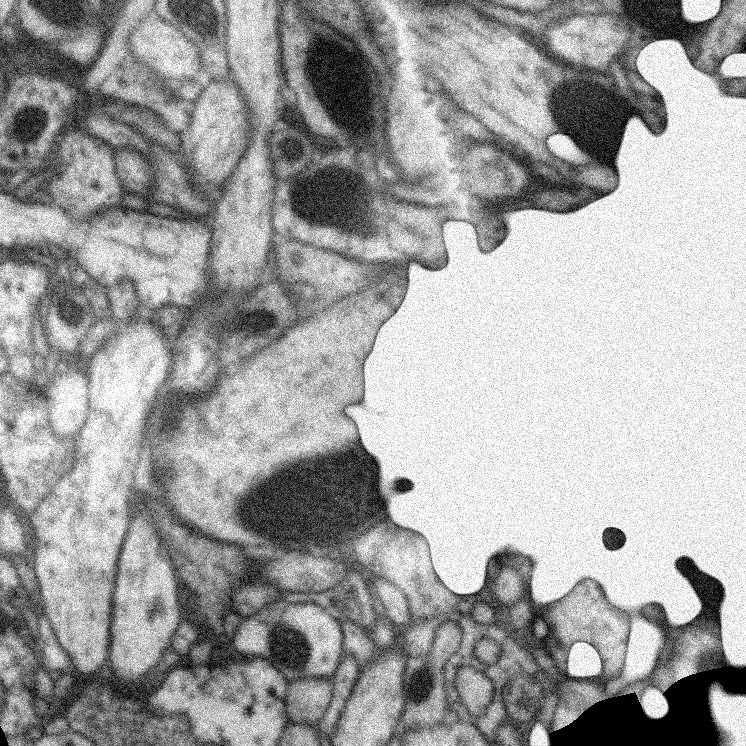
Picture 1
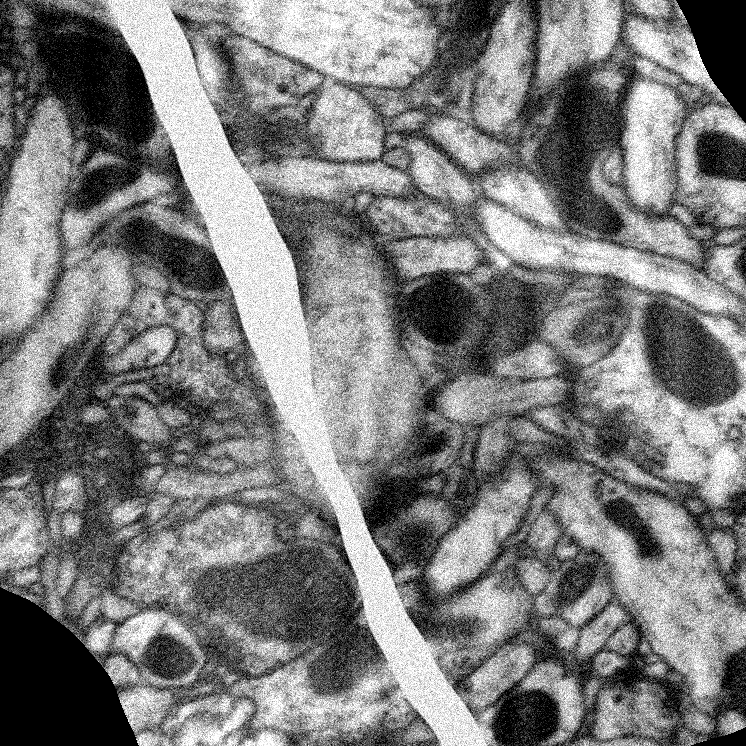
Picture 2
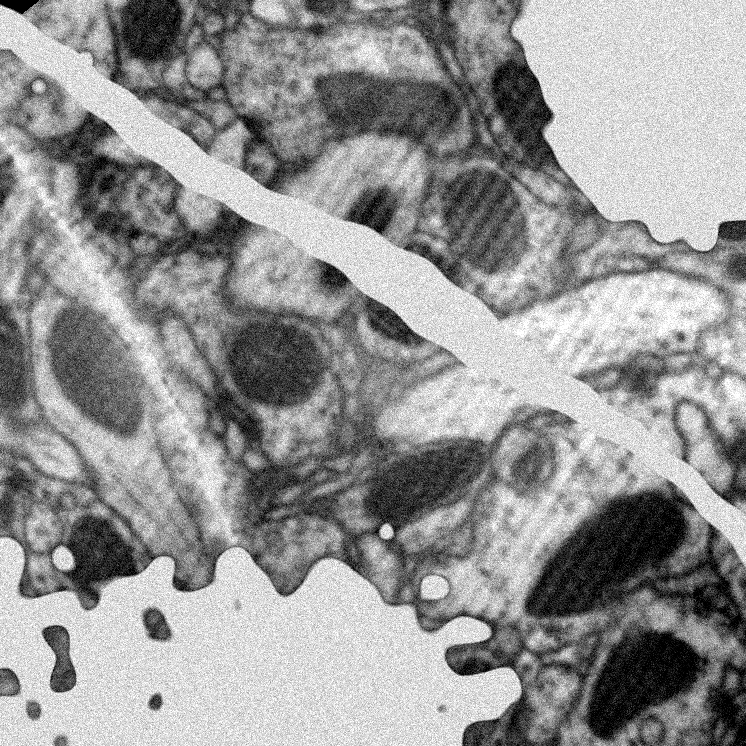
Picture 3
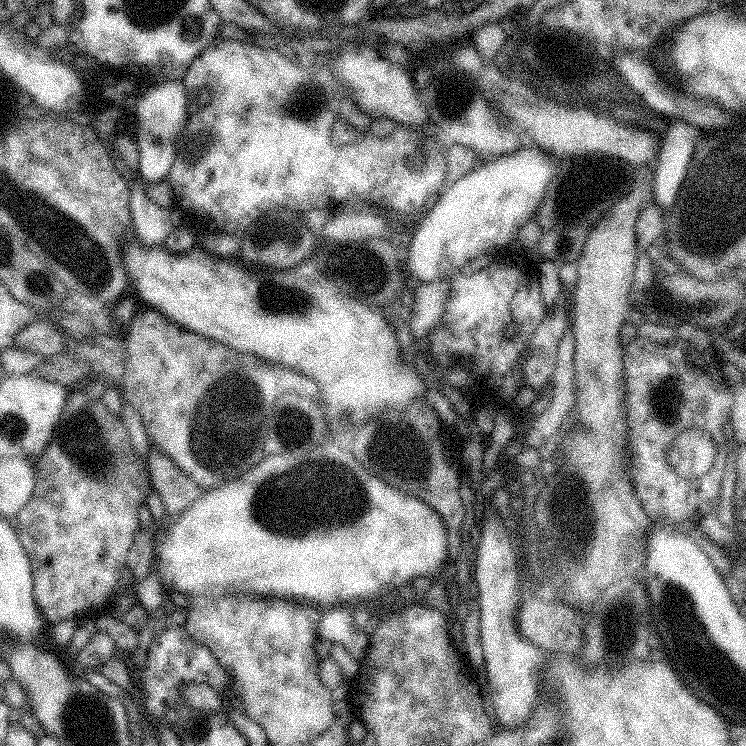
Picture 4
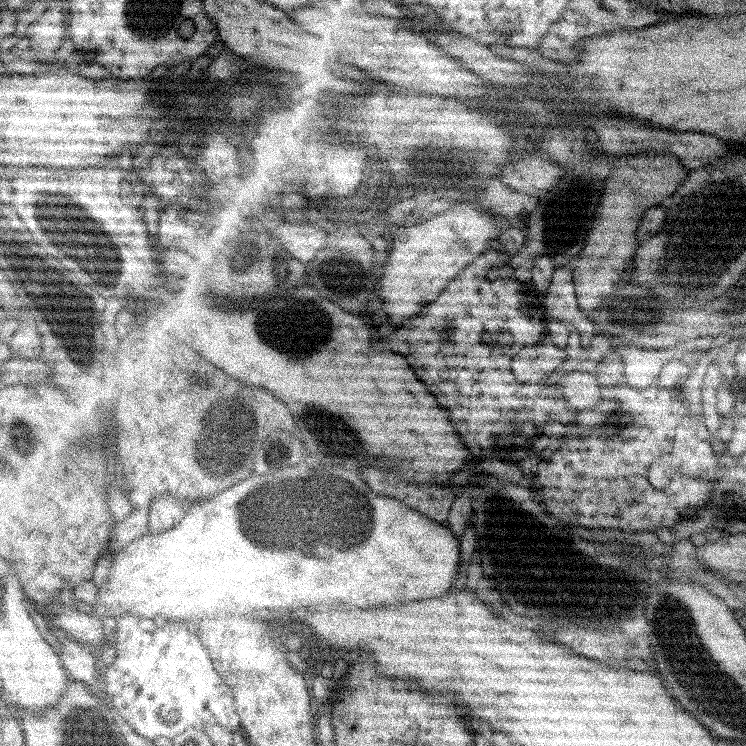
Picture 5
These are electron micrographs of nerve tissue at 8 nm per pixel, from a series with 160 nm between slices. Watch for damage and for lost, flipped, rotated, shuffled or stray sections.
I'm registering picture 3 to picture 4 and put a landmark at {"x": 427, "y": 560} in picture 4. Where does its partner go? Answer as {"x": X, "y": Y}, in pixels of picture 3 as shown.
{"x": 204, "y": 286}

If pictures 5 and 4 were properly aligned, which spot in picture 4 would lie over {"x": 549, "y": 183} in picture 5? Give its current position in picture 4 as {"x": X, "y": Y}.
{"x": 556, "y": 172}

